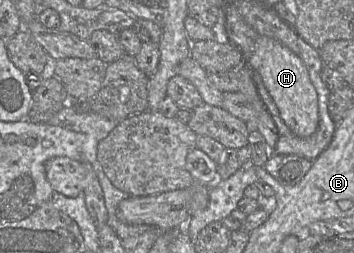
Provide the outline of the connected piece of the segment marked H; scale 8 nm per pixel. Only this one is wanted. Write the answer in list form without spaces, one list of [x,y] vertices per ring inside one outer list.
[[[260,35],[246,65],[262,79],[286,126],[298,137],[313,135],[319,124],[318,95],[303,61],[280,42]]]

